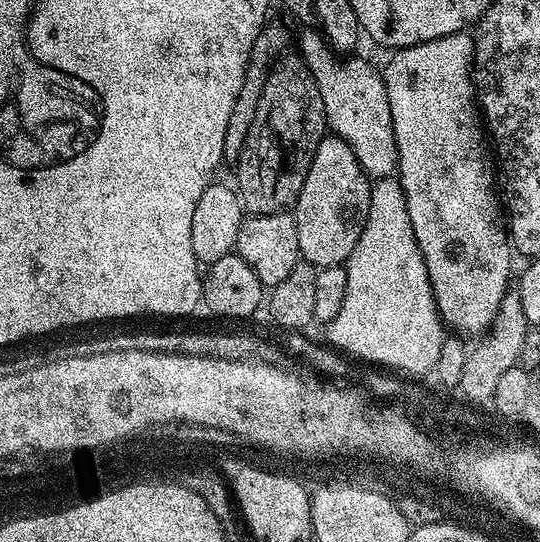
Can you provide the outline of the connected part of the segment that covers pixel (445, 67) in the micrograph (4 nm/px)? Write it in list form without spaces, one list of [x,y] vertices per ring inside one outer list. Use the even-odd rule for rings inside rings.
[[[467,31],[446,34],[446,38],[434,38],[430,42],[422,42],[409,48],[397,48],[389,56],[392,57],[389,58],[388,65],[383,65],[382,75],[386,86],[386,98],[390,98],[390,118],[394,118],[394,142],[398,142],[398,158],[400,159],[398,179],[405,192],[406,210],[410,210],[410,226],[414,226],[414,238],[418,242],[418,250],[422,250],[422,258],[426,262],[426,274],[430,278],[430,286],[436,299],[436,308],[440,312],[441,321],[453,333],[478,332],[477,334],[484,334],[498,314],[499,304],[510,291],[510,281],[514,276],[514,268],[512,272],[514,249],[510,243],[510,233],[502,219],[502,200],[498,195],[498,172],[494,167],[493,157],[490,155],[489,145],[488,148],[484,145],[486,128],[482,123],[482,113],[478,107],[474,87],[473,37]]]

